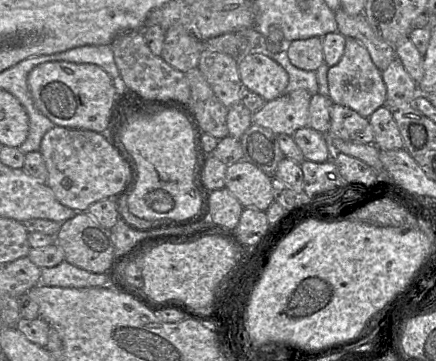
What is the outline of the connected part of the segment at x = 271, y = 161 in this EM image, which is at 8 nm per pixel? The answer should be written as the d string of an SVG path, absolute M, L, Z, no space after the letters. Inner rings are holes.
M252 124L240 139L243 160L275 178L278 164L285 158L275 135L270 130Z

